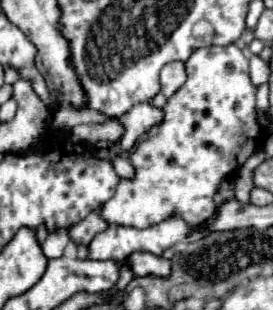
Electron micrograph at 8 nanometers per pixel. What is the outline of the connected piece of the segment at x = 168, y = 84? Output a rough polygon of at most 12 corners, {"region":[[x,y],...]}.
{"region":[[172,62],[160,72],[162,94],[176,94],[186,82],[184,62]]}

